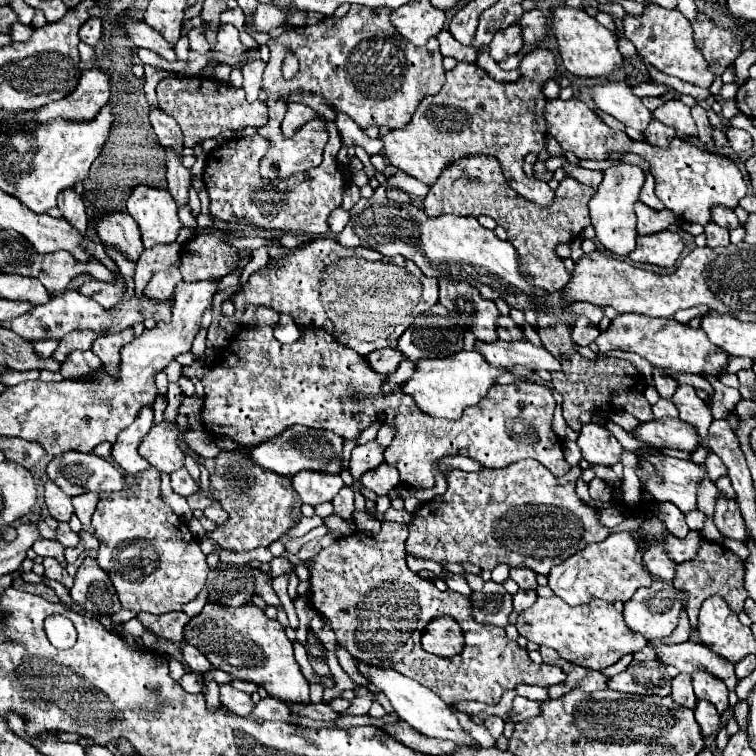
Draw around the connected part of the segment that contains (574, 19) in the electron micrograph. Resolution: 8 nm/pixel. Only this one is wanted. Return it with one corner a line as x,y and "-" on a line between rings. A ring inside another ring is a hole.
558,6
552,12
552,22
554,22
554,36
558,40
562,62
570,74
586,76
586,78
600,78
622,68
624,58
618,50
616,36
608,28
598,24
596,18
588,16
586,10

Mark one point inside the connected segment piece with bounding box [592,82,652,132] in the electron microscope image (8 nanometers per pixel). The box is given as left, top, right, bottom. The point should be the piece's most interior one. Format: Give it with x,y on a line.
616,99

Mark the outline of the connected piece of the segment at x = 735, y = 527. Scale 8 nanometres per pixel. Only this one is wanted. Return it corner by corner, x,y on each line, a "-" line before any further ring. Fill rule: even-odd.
716,498
714,524
722,536
732,540
746,540
746,526
736,498

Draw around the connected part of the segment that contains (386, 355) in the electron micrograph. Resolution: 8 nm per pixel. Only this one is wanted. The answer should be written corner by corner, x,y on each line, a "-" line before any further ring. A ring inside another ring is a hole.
396,348
374,350
374,352
370,352
366,358
368,358
370,366
372,366
376,372
380,372
380,374
392,374
392,372
396,372
398,364
404,360
404,358
402,358
402,352
398,352

